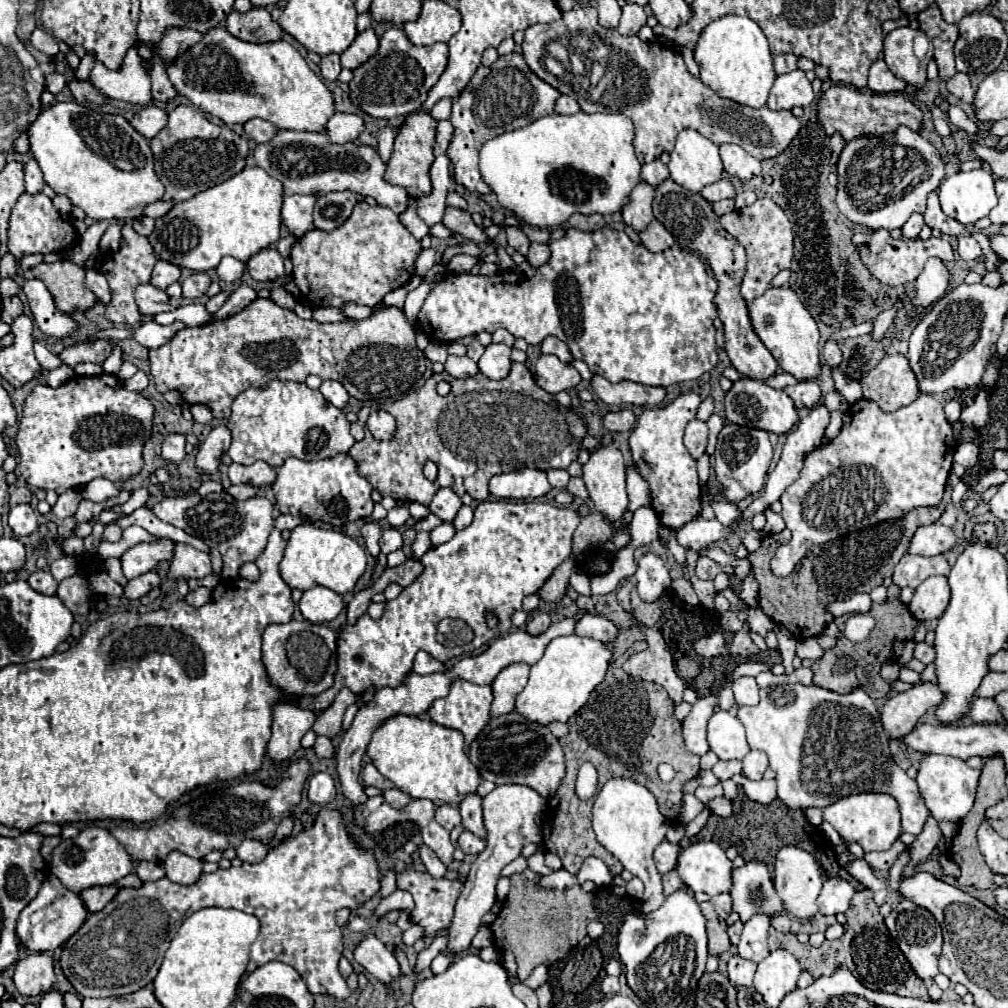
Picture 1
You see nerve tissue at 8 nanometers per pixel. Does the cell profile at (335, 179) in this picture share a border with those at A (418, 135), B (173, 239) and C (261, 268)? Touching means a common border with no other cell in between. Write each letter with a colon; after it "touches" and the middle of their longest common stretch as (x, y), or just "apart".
A: touches (392, 183)
B: touches (272, 177)
C: apart

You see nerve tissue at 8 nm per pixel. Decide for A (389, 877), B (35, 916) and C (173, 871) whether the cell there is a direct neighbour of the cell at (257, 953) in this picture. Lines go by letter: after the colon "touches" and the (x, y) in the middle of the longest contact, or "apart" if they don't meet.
A: touches (380, 882)
B: touches (77, 930)
C: touches (183, 884)

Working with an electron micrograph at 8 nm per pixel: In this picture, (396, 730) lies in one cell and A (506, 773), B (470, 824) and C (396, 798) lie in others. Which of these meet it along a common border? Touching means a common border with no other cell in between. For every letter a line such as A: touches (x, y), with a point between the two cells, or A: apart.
A: touches (473, 765)
B: touches (465, 795)
C: touches (403, 791)

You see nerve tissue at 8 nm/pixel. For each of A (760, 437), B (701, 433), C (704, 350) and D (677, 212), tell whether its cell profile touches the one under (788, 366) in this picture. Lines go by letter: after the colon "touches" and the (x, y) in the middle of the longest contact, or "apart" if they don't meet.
A: apart
B: apart
C: apart
D: touches (759, 337)

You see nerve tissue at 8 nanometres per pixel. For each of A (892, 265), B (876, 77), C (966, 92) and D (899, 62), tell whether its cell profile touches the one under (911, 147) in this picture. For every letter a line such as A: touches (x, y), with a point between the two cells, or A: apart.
A: touches (879, 228)
B: apart
C: apart
D: apart

